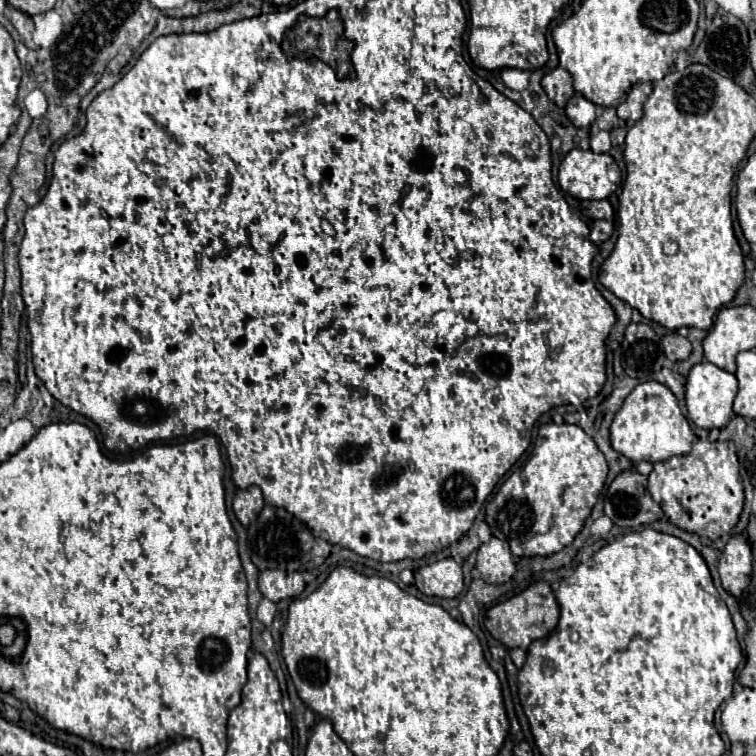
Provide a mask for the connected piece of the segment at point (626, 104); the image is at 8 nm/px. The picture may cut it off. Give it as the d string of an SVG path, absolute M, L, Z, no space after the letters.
M640 82L640 84L632 86L632 90L626 96L626 100L616 108L618 116L622 120L626 120L628 124L640 120L642 118L642 104L646 102L646 98L650 94L652 94L652 82Z

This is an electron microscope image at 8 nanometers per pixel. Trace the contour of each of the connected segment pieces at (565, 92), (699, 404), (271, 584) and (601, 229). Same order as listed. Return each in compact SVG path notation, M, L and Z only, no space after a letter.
M554 68L550 74L546 74L542 84L544 84L544 90L548 90L554 96L554 102L560 108L564 108L568 98L572 98L572 94L574 94L572 76L564 68Z
M708 360L694 364L686 378L686 408L688 408L690 420L704 430L724 428L734 416L732 402L734 402L736 394L738 394L738 380L734 374L720 370L718 366L714 366Z
M264 570L258 578L258 588L268 600L280 602L284 598L300 596L304 590L304 580L300 572Z
M596 220L596 222L592 224L592 232L590 232L590 240L592 240L594 244L602 244L604 240L608 240L608 238L610 238L612 230L614 230L612 222L608 222L608 220Z

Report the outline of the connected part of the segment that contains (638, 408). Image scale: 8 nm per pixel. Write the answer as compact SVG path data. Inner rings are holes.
M644 382L632 390L632 394L624 400L622 408L618 410L610 426L610 440L612 448L630 458L632 462L660 462L672 456L688 454L692 450L694 432L686 416L680 412L678 400L672 390L660 382Z

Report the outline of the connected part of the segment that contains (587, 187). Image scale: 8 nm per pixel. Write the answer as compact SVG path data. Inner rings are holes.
M574 148L564 156L558 168L560 188L580 200L608 198L620 182L620 168L610 154Z

